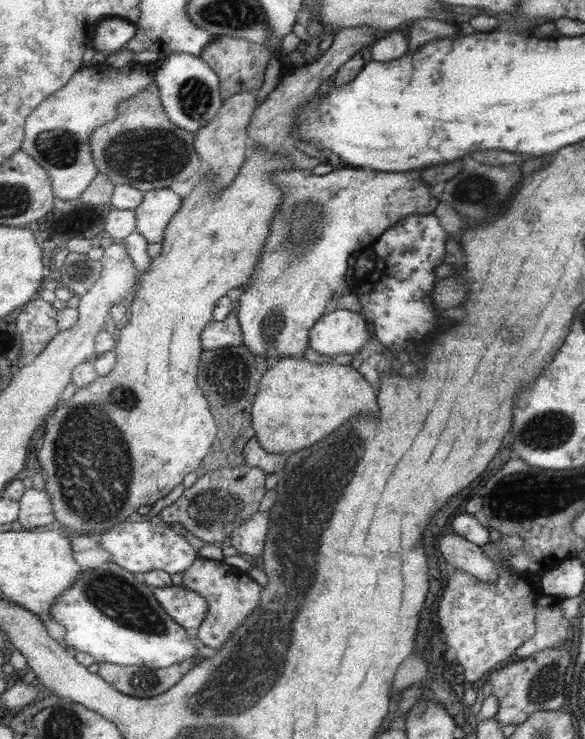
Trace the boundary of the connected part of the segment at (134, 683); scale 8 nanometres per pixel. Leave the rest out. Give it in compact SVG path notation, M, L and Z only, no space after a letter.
M99 663L97 673L115 689L139 699L149 699L164 694L185 676L181 672L180 663L168 668Z

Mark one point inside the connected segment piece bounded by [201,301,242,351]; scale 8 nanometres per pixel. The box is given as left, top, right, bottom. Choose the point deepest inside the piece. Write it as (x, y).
(226, 333)

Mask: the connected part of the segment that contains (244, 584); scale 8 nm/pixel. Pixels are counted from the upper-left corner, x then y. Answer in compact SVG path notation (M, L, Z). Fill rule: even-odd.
M199 557L190 569L184 571L182 580L185 588L201 593L209 601L209 614L198 628L198 638L216 651L222 648L234 630L244 623L244 619L248 618L260 603L262 586L250 578L247 572L228 566L224 561Z

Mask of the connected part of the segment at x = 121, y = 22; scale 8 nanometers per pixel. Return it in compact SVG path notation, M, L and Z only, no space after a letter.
M118 17L111 20L102 20L98 26L95 40L95 52L110 55L118 52L126 43L137 34L137 26L132 21Z

